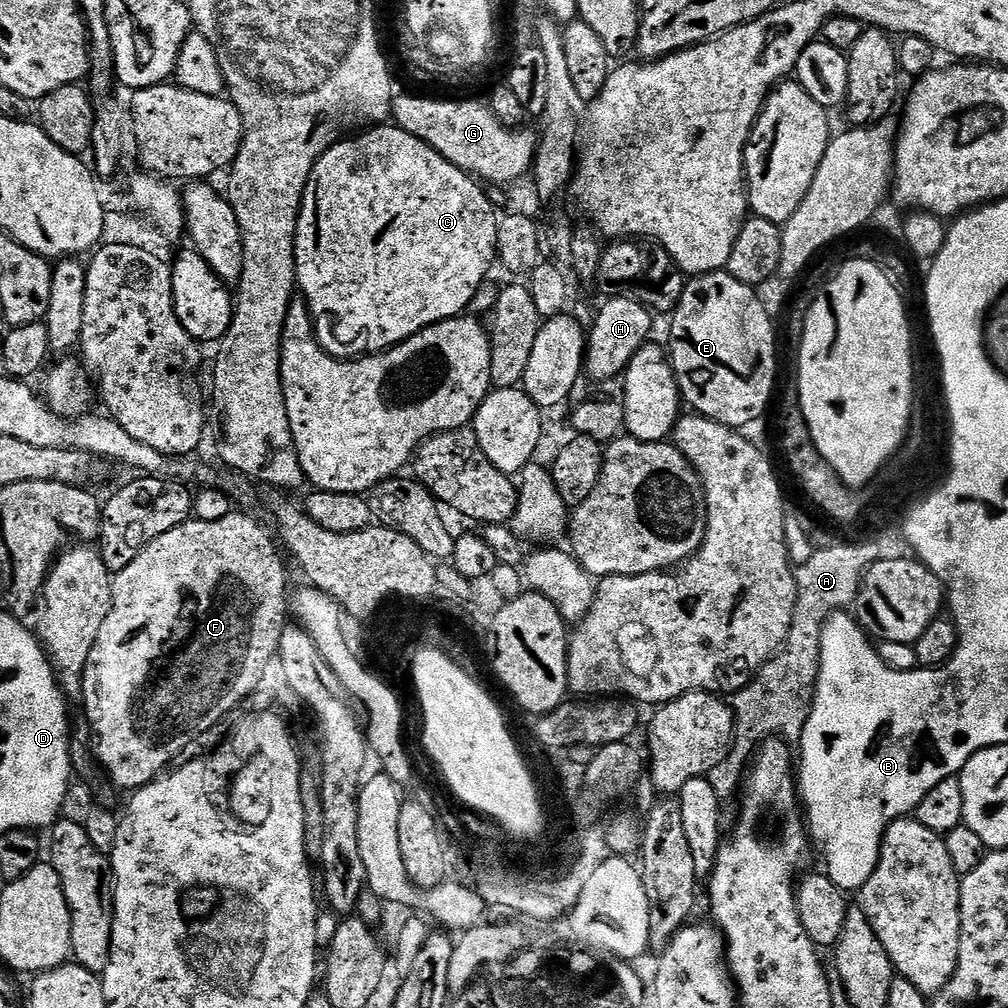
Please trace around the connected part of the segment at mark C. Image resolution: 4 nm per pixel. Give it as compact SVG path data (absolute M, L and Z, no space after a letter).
M388 126L369 127L323 152L316 159L316 165L313 166L308 179L311 194L304 195L300 203L296 223L296 287L312 313L312 326L317 342L328 355L336 357L337 360L350 360L373 352L382 352L385 348L392 348L406 338L418 334L423 328L461 315L467 309L464 307L475 298L480 283L487 278L488 271L497 259L497 217L492 216L492 204L483 192L485 189L458 166L446 162L446 158L426 146L426 142L414 138L414 134L395 126L384 127Z

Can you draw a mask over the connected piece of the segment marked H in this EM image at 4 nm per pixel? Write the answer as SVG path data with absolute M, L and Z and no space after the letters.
M613 296L603 301L600 313L595 313L590 327L586 332L586 347L584 349L584 365L586 372L596 380L612 380L621 375L624 369L638 354L643 344L649 343L652 332L653 313L643 304L627 300L621 296Z

